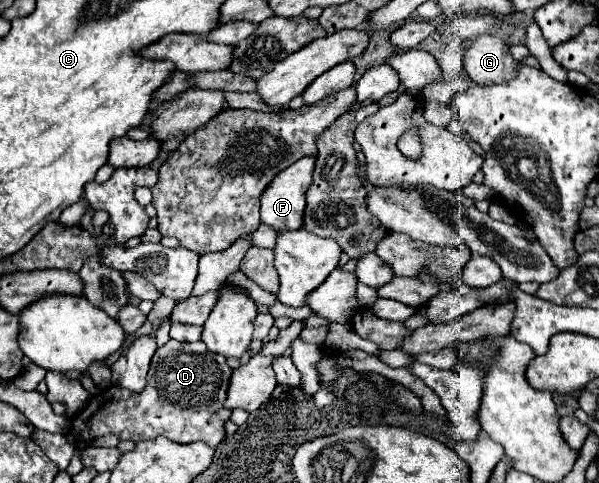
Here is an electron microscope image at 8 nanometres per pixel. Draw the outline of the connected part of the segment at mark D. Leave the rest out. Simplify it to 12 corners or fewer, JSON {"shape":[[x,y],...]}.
{"shape":[[168,340],[146,390],[108,388],[72,436],[166,436],[216,448],[232,368]]}

